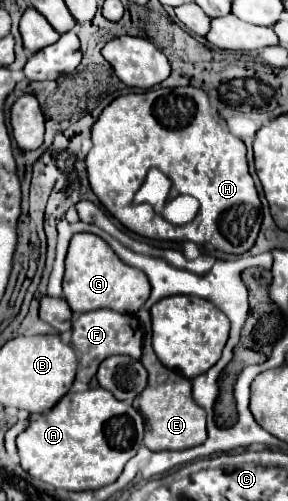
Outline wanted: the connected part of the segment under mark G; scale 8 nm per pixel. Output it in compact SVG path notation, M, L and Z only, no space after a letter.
M76 233L70 239L66 255L66 273L64 273L64 299L68 301L74 313L86 313L94 309L114 309L118 313L134 315L148 299L150 285L148 277L140 269L126 267L110 245L92 233Z

